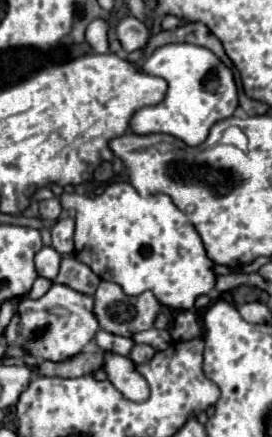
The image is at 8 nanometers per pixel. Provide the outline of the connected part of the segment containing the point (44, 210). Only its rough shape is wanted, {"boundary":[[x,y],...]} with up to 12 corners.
{"boundary":[[55,197],[39,201],[43,219],[61,217],[61,203]]}

